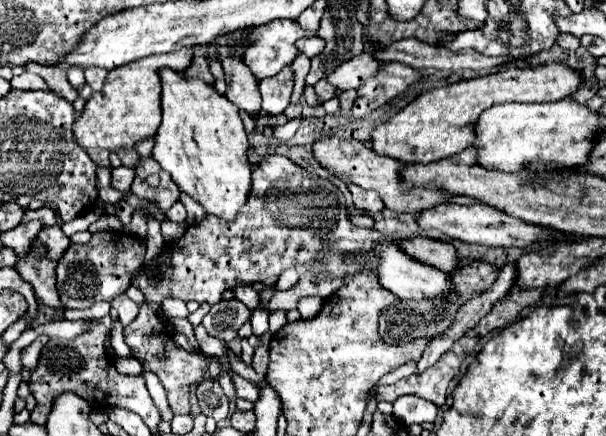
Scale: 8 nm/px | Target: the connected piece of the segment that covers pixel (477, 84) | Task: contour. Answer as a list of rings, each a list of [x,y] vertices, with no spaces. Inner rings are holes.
[[[565,64],[551,66],[535,66],[535,68],[505,68],[495,74],[477,76],[471,80],[461,80],[445,88],[435,88],[419,94],[411,104],[399,110],[393,118],[379,124],[373,134],[373,150],[381,156],[391,156],[395,160],[403,160],[405,164],[427,164],[463,148],[471,146],[473,140],[473,124],[485,108],[507,102],[555,102],[567,98],[583,78],[567,68]]]

